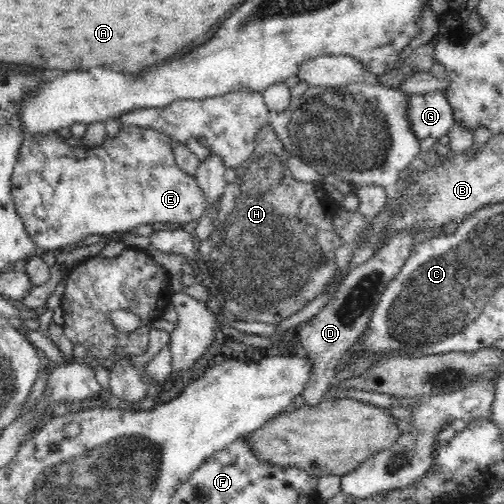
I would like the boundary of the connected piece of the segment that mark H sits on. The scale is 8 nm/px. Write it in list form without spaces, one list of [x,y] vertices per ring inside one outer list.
[[[270,124],[258,132],[255,142],[252,155],[235,170],[234,181],[227,183],[218,201],[214,232],[199,242],[195,280],[216,298],[222,312],[214,313],[215,319],[222,315],[227,322],[234,319],[277,325],[325,291],[337,268],[334,252],[342,240],[333,221],[337,205],[328,201],[320,184],[300,182],[293,177],[286,165],[289,153]]]

